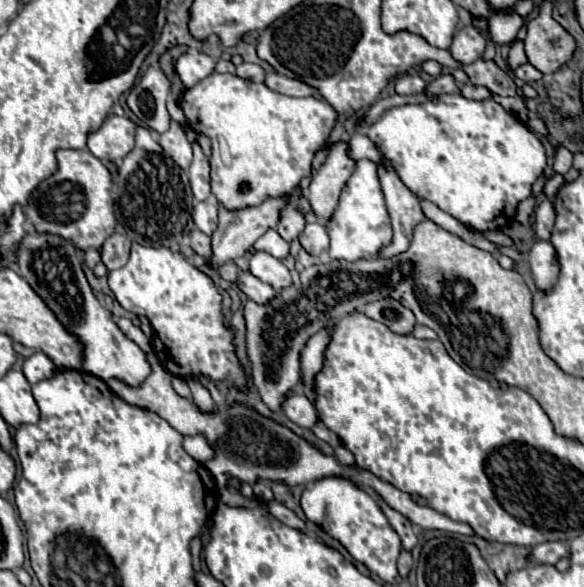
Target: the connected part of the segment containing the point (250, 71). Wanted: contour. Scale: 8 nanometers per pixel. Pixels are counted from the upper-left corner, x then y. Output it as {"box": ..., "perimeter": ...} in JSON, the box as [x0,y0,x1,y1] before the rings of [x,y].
{"box":[236,64,264,82],"perimeter":[[[240,64],[236,66],[236,76],[250,82],[264,82],[264,70],[258,64]]]}

